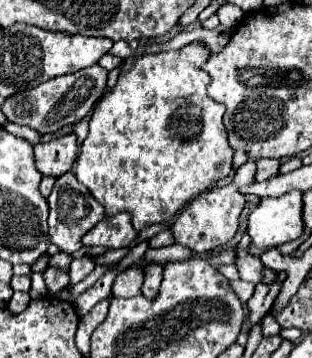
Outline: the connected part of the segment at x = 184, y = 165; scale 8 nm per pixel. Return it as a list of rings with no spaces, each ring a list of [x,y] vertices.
[[[191,43],[179,51],[163,51],[163,53],[155,53],[155,55],[143,55],[141,59],[135,61],[135,67],[131,71],[127,71],[125,75],[119,77],[115,89],[105,97],[101,99],[101,103],[95,107],[93,111],[93,117],[89,121],[89,135],[87,139],[81,143],[81,149],[79,149],[79,159],[73,167],[77,179],[91,191],[91,195],[105,207],[105,217],[113,217],[117,213],[129,213],[131,215],[131,223],[137,231],[149,227],[149,225],[155,225],[155,223],[163,223],[163,221],[171,221],[175,219],[175,215],[179,215],[187,203],[191,199],[195,199],[197,195],[201,195],[203,191],[207,191],[209,187],[213,187],[219,179],[227,177],[229,171],[231,171],[231,159],[233,159],[233,151],[229,151],[229,145],[227,145],[227,131],[221,123],[221,117],[225,113],[225,107],[217,101],[213,101],[209,95],[207,95],[207,85],[209,85],[209,73],[203,69],[205,61],[207,61],[207,55],[209,51],[205,49],[203,43]]]

